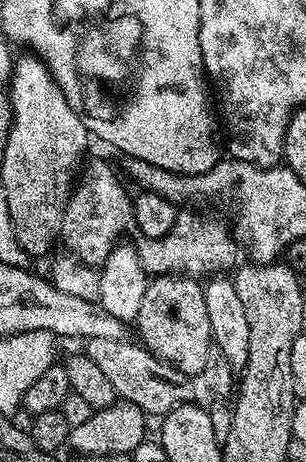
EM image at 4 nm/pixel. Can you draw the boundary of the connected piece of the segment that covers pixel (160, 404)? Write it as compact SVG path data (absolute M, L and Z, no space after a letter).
M90 339L86 342L86 355L110 379L117 398L131 402L152 417L163 417L178 404L187 404L195 397L193 381L184 374L154 356L146 347L136 341L115 341L114 339Z

